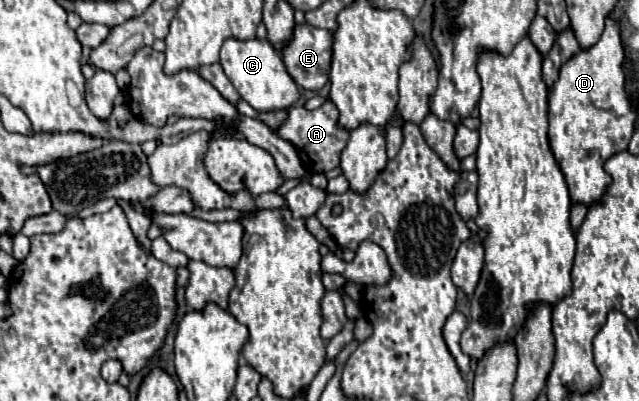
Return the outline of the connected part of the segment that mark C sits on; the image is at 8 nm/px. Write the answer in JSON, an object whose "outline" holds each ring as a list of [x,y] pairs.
{"outline":[[[228,39],[220,51],[220,65],[224,67],[226,77],[232,81],[240,97],[250,103],[256,111],[278,111],[288,109],[300,97],[298,85],[288,75],[286,65],[280,53],[264,39],[250,39],[250,41],[234,41]]]}

